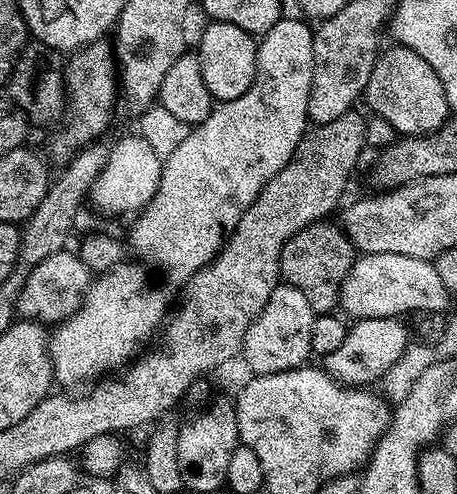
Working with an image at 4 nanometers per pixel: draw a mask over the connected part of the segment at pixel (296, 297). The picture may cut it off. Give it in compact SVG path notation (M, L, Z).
M286 283L276 285L269 303L245 335L241 357L247 360L248 367L252 369L250 372L255 375L280 373L308 364L312 356L311 336L316 316L309 307L309 299L305 299L299 289Z

